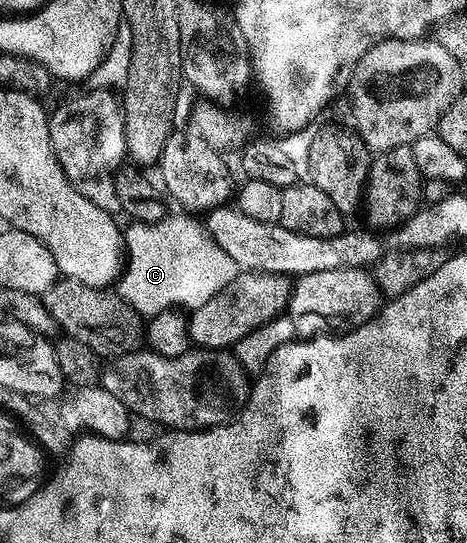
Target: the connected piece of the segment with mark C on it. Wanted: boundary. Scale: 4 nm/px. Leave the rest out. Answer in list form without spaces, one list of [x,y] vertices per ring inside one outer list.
[[[184,212],[178,213],[182,214],[176,214],[174,216],[173,214],[168,214],[162,220],[154,223],[131,223],[131,227],[127,230],[127,232],[125,229],[125,232],[123,233],[122,237],[124,247],[124,267],[116,284],[116,292],[118,296],[122,299],[123,303],[131,311],[136,310],[140,315],[144,316],[143,318],[159,317],[160,315],[171,311],[168,309],[182,305],[184,302],[184,294],[202,294],[198,296],[209,296],[212,294],[218,294],[228,284],[230,284],[232,280],[235,279],[235,276],[238,273],[240,273],[238,265],[234,260],[232,260],[232,256],[224,252],[222,248],[220,248],[213,240],[211,240],[210,236],[205,232],[205,227],[199,221],[197,223],[194,219],[192,219],[195,217],[192,217],[191,215],[188,215]]]

